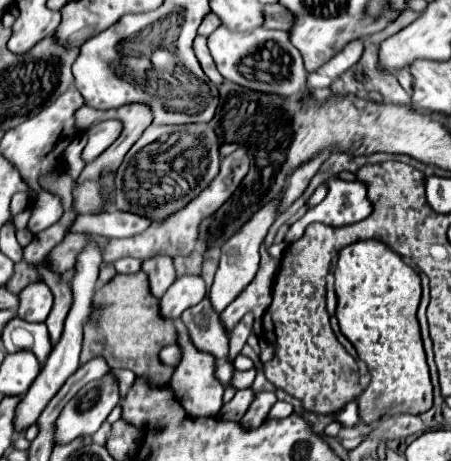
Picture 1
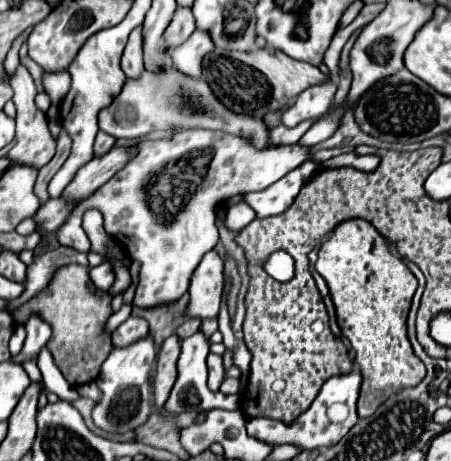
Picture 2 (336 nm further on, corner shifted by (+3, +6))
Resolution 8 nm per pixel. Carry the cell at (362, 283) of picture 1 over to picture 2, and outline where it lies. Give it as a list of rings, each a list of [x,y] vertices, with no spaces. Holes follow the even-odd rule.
[[[346,220],[338,224],[318,250],[316,272],[326,280],[336,306],[338,326],[356,352],[362,370],[362,390],[358,398],[358,416],[368,418],[398,388],[416,386],[424,374],[424,364],[412,352],[406,336],[406,318],[416,292],[416,276],[408,266],[394,258],[386,240],[366,220]]]

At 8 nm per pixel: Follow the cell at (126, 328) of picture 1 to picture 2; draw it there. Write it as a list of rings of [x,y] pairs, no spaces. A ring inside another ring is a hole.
[[[68,264],[54,272],[46,290],[42,290],[30,302],[16,308],[12,312],[12,318],[16,324],[26,324],[28,316],[38,314],[44,322],[48,322],[52,328],[52,336],[46,348],[50,350],[54,364],[60,368],[60,372],[64,374],[70,386],[82,386],[90,380],[96,380],[100,372],[100,364],[106,360],[108,352],[112,350],[110,334],[104,330],[104,324],[112,314],[110,302],[112,296],[108,292],[96,290],[92,286],[86,266]]]

